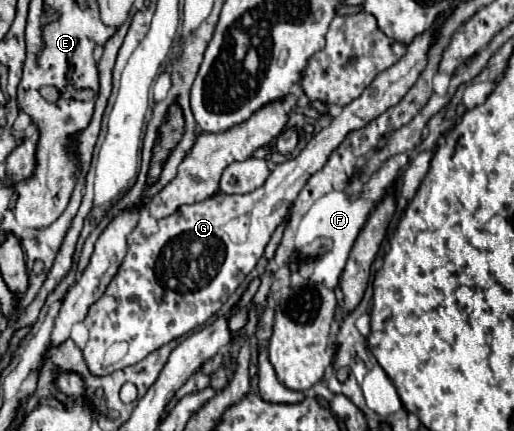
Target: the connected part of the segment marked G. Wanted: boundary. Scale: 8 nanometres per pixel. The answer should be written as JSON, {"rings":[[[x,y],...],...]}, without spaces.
{"rings":[[[433,31],[419,35],[407,47],[407,55],[399,63],[377,75],[363,95],[345,105],[343,113],[333,117],[295,159],[279,163],[257,191],[249,195],[215,193],[201,203],[183,205],[177,213],[161,219],[159,231],[147,237],[145,243],[131,245],[105,295],[91,305],[85,317],[89,341],[83,349],[83,359],[89,373],[109,375],[121,367],[139,363],[165,343],[191,333],[219,311],[227,297],[253,271],[259,257],[265,253],[265,245],[273,231],[287,217],[295,197],[307,179],[325,165],[331,151],[349,131],[365,127],[371,119],[399,103],[399,99],[413,87],[425,69],[431,43]]]}

